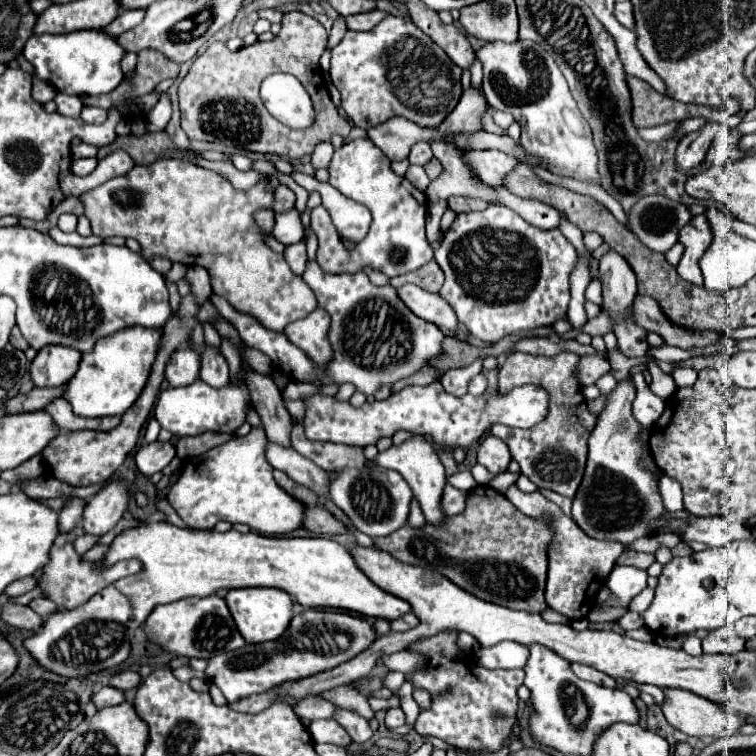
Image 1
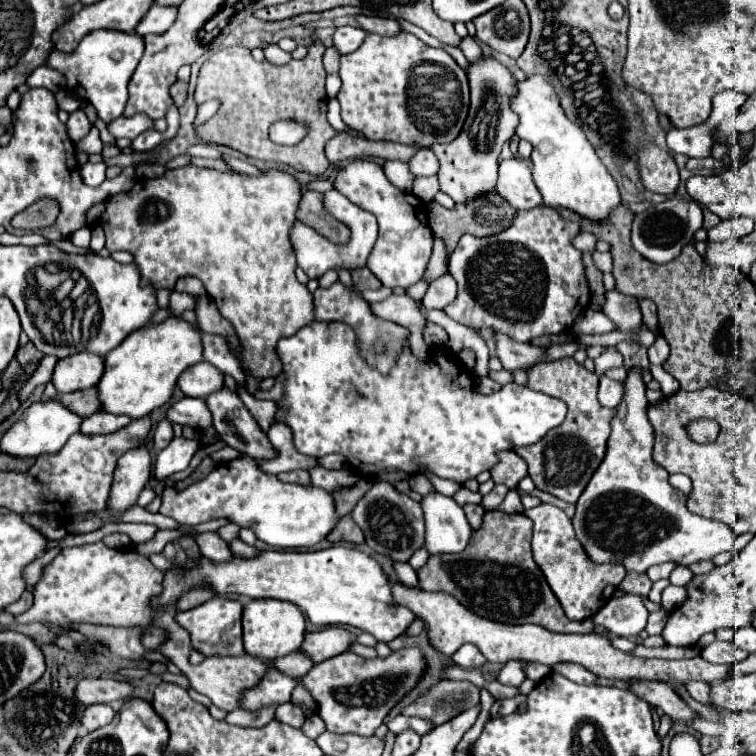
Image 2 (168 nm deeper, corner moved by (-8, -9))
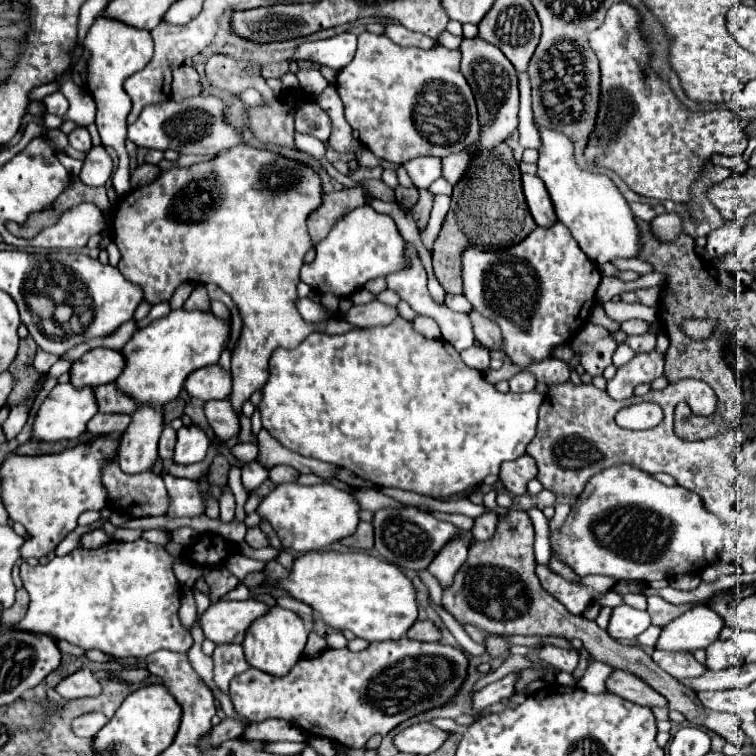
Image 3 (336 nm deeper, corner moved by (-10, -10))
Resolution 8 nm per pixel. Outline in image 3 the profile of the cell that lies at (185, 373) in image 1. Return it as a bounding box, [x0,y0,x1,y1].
[185,366,231,402]

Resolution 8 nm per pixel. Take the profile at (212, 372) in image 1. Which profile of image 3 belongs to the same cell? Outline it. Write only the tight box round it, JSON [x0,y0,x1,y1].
[205,400,239,440]

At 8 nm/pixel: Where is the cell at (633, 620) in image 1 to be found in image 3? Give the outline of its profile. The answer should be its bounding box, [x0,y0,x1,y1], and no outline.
[647,596,707,626]

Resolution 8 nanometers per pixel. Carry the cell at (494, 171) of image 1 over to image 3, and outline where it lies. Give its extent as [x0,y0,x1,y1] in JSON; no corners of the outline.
[523,174,557,228]

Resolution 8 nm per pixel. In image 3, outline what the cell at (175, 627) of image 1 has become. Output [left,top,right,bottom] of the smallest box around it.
[201,598,269,644]

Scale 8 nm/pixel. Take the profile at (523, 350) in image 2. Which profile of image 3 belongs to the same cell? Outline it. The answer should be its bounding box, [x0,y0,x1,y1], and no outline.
[471,312,501,348]

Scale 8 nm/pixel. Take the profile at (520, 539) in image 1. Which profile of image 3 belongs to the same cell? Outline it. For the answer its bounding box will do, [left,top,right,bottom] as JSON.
[443,510,743,748]

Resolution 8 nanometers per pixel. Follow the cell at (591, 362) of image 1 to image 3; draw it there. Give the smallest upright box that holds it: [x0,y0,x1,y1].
[571,322,617,376]

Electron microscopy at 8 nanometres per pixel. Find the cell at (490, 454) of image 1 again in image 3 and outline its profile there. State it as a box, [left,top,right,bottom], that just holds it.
[501,456,537,494]

